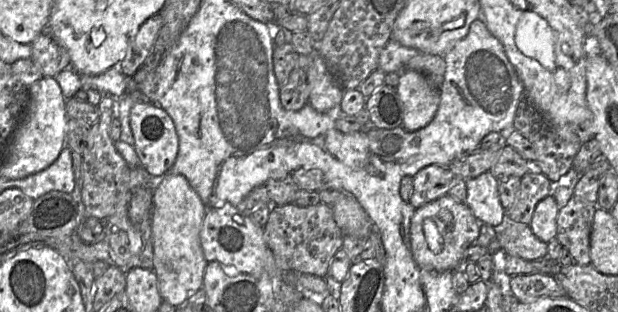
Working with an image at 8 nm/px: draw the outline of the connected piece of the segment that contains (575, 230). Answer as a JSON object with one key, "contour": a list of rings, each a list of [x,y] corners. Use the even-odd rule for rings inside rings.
{"contour":[[[572,197],[557,216],[556,238],[581,266],[591,265],[590,236],[595,212],[593,204]]]}

